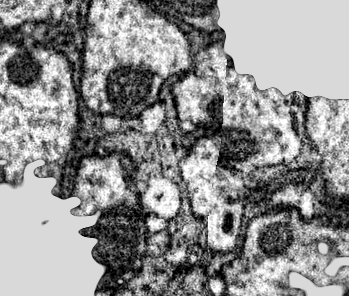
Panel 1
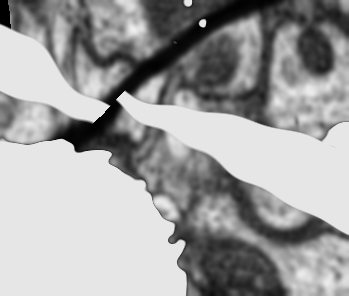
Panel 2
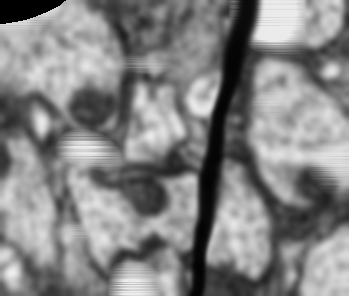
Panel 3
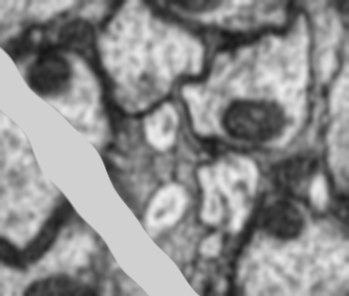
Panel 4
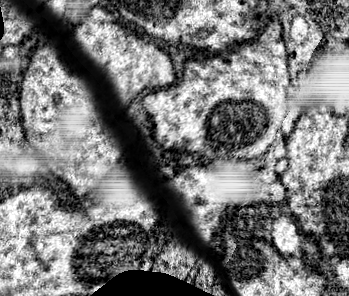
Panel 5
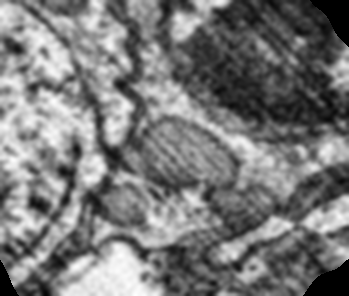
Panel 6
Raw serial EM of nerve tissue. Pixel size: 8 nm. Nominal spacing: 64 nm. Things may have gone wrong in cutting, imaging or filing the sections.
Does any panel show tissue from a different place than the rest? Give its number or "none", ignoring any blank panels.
6

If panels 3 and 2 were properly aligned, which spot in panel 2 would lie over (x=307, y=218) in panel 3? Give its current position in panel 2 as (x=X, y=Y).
(x=291, y=13)

